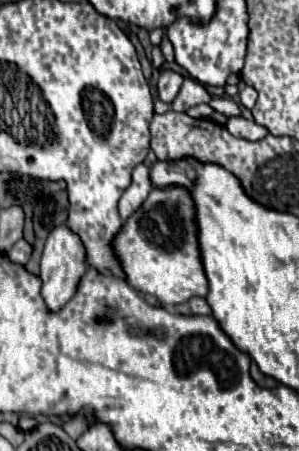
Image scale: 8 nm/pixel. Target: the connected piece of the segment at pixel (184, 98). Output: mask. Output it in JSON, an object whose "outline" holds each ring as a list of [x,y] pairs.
{"outline":[[[185,79],[179,95],[171,103],[171,109],[179,111],[179,113],[187,113],[191,107],[201,105],[201,103],[209,103],[209,101],[211,101],[211,95],[205,91],[205,87],[199,81]]]}

